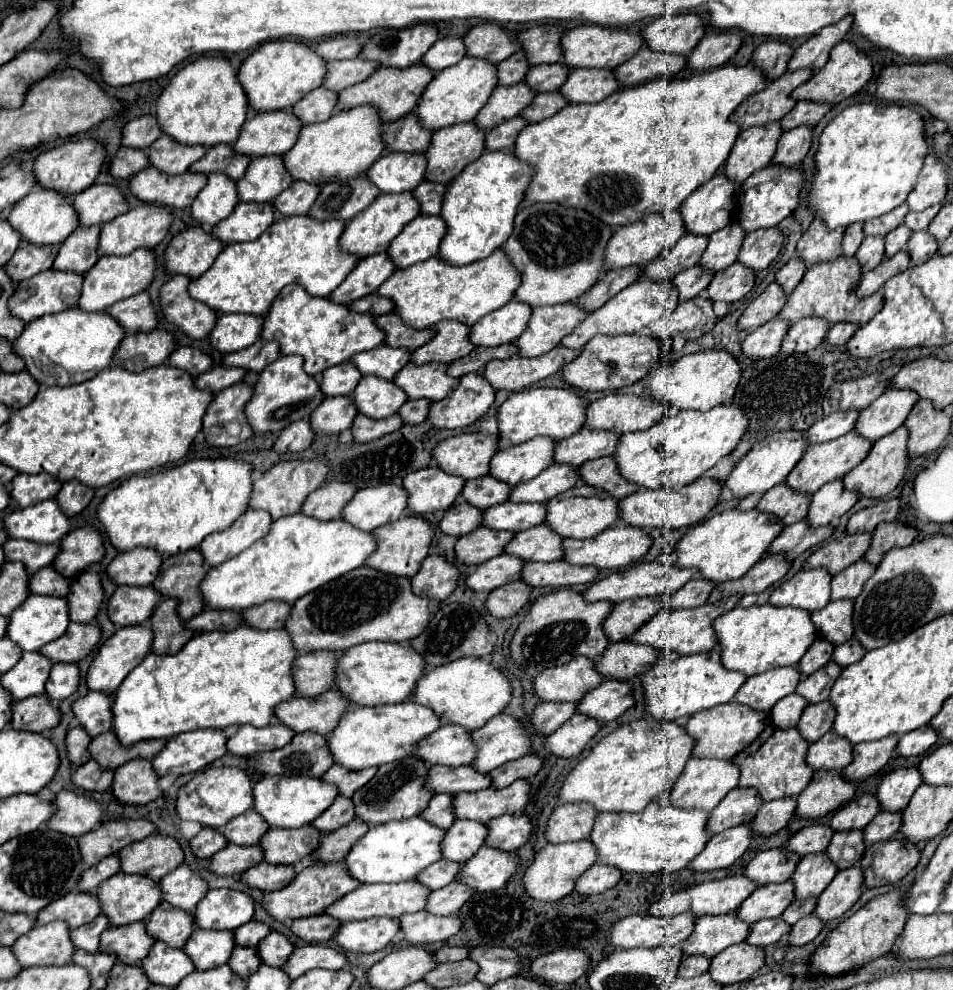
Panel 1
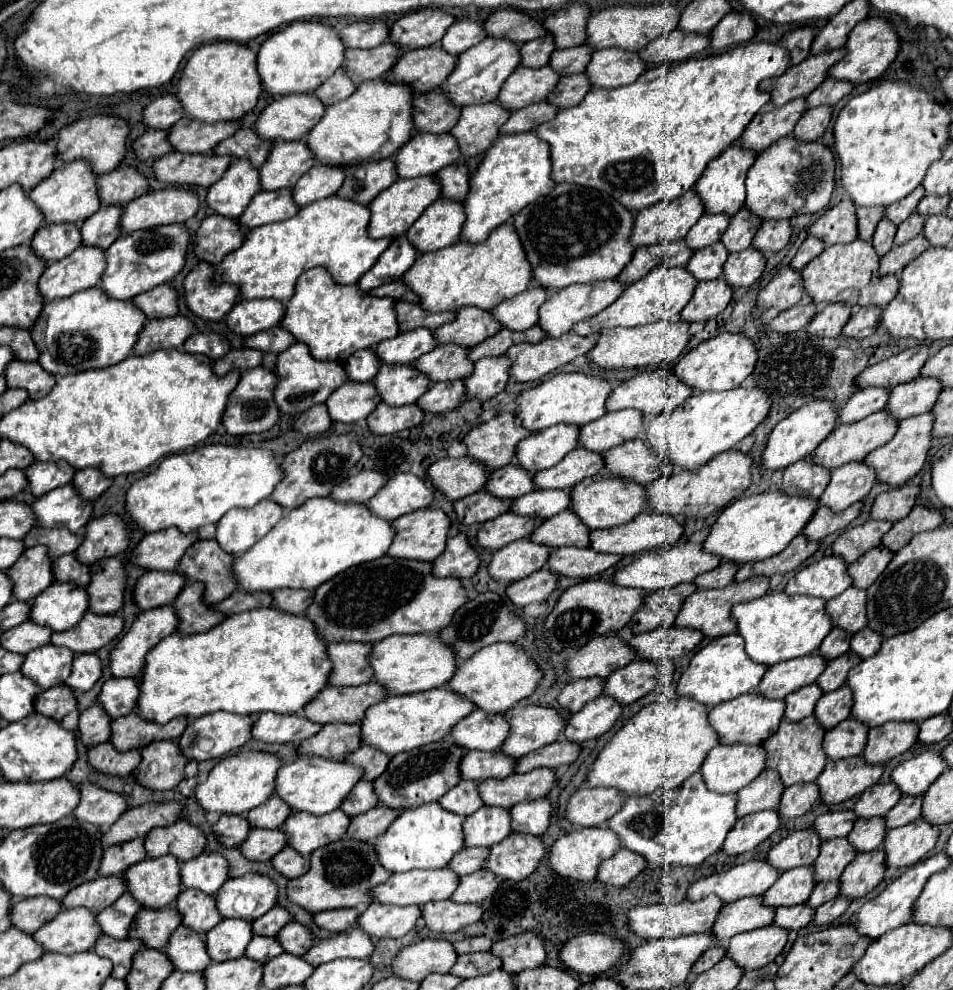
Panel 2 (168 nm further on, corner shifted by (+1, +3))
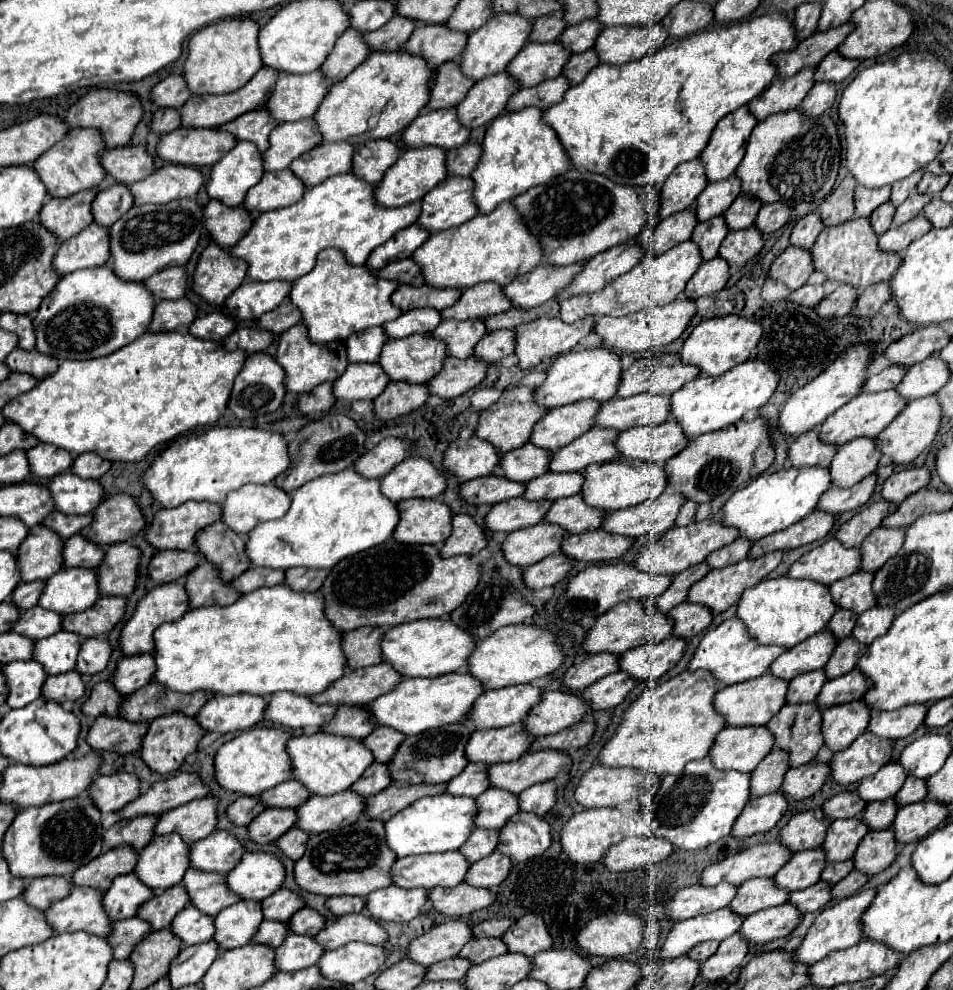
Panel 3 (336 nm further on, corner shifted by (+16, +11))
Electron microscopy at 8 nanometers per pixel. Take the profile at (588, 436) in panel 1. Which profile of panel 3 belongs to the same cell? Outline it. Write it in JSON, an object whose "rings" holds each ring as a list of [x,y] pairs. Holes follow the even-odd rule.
{"rings":[[[640,394],[630,398],[612,398],[596,416],[596,426],[630,430],[634,426],[656,426],[670,416],[670,396]]]}

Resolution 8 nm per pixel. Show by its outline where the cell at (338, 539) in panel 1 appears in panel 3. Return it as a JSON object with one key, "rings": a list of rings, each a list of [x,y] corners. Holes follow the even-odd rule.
{"rings":[[[352,468],[340,474],[324,474],[292,494],[292,506],[280,520],[256,526],[248,534],[246,554],[252,566],[264,568],[332,568],[340,560],[364,552],[392,538],[400,522],[398,504],[380,492],[378,478],[360,478]]]}

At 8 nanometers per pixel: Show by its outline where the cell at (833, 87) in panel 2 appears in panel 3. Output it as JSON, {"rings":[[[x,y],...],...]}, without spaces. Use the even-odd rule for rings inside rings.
{"rings":[[[830,52],[818,66],[816,66],[816,82],[844,82],[856,68],[860,60],[850,60],[840,56],[838,52]]]}

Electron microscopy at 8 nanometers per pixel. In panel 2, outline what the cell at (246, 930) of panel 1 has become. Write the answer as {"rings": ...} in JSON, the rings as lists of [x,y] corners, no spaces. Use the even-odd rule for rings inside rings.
{"rings":[[[275,906],[267,914],[253,920],[251,928],[253,928],[253,934],[257,934],[257,936],[275,936],[289,920],[291,920],[289,912],[285,908]]]}

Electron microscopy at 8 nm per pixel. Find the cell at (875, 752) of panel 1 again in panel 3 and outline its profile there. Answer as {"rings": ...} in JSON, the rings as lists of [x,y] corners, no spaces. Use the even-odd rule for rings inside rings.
{"rings":[[[928,704],[926,706],[902,706],[900,710],[872,710],[872,720],[868,726],[868,732],[880,736],[880,738],[904,738],[910,736],[926,718]]]}

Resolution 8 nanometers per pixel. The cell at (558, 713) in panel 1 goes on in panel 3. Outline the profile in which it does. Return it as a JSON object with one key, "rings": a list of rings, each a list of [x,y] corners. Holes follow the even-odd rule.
{"rings":[[[608,652],[592,654],[592,656],[586,656],[580,664],[574,664],[564,674],[564,684],[566,684],[566,688],[580,692],[580,690],[592,686],[596,680],[600,680],[606,674],[612,674],[616,670],[620,670],[620,658],[616,654],[608,654]]]}

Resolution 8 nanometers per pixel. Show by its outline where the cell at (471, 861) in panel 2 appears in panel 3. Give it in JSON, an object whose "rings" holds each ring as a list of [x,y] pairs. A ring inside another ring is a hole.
{"rings":[[[476,828],[468,842],[464,844],[464,850],[460,850],[470,862],[478,862],[484,856],[490,856],[496,846],[498,846],[500,838],[498,838],[498,830],[484,830],[484,828]]]}

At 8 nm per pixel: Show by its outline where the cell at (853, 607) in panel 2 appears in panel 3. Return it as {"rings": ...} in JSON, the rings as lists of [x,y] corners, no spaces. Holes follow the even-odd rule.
{"rings":[[[858,570],[852,576],[830,584],[830,594],[840,608],[856,610],[856,614],[862,614],[876,606],[876,594],[872,592],[872,580],[874,580],[874,572]]]}

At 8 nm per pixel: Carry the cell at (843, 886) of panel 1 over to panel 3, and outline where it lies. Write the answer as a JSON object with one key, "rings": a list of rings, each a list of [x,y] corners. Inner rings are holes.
{"rings":[[[892,828],[868,832],[854,854],[856,870],[864,870],[864,874],[870,876],[886,870],[894,862],[894,858],[896,858],[896,838]]]}

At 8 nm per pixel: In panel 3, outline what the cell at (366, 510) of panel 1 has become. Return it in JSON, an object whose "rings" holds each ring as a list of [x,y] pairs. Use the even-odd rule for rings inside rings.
{"rings":[[[410,456],[382,480],[386,498],[400,502],[408,498],[438,498],[446,490],[446,476],[430,460]]]}

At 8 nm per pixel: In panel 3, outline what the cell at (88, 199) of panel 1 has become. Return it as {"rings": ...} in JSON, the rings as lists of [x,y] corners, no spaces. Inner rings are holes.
{"rings":[[[120,146],[104,150],[102,166],[116,182],[130,186],[132,182],[144,180],[154,172],[154,158],[144,146]]]}

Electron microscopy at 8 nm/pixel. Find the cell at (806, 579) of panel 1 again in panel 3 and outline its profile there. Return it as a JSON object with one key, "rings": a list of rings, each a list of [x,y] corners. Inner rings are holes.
{"rings":[[[830,538],[826,544],[804,554],[790,568],[790,578],[808,578],[820,584],[832,584],[854,574],[860,568],[860,548],[846,548],[836,538]]]}

